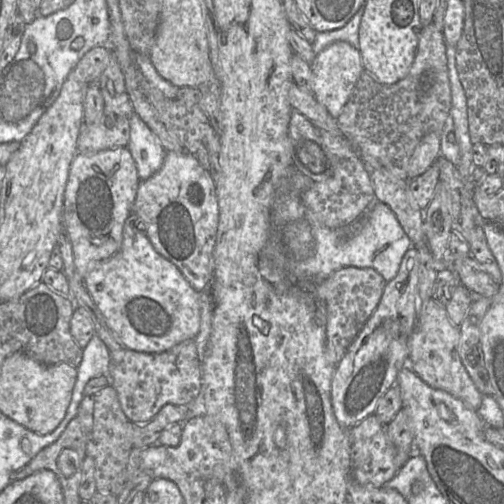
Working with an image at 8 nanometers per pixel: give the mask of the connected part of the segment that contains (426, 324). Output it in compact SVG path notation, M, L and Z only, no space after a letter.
M433 299L428 300L408 340L408 366L431 387L448 392L471 409L478 411L483 395L478 391L460 358L460 336L460 328L451 322L445 305Z

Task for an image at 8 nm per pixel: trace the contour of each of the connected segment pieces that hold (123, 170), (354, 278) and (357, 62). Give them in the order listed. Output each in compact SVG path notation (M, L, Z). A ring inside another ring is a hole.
M127 147L77 153L74 157L64 193L62 228L71 240L74 265L82 278L92 265L119 251L124 223L133 212L140 183L136 163Z
M344 267L333 272L319 285L319 296L326 303L326 358L338 364L376 310L387 281L372 268Z
M337 41L316 54L310 66L310 91L316 100L325 106L329 114L336 119L348 102L361 73L364 71L361 54L358 49L347 42Z

